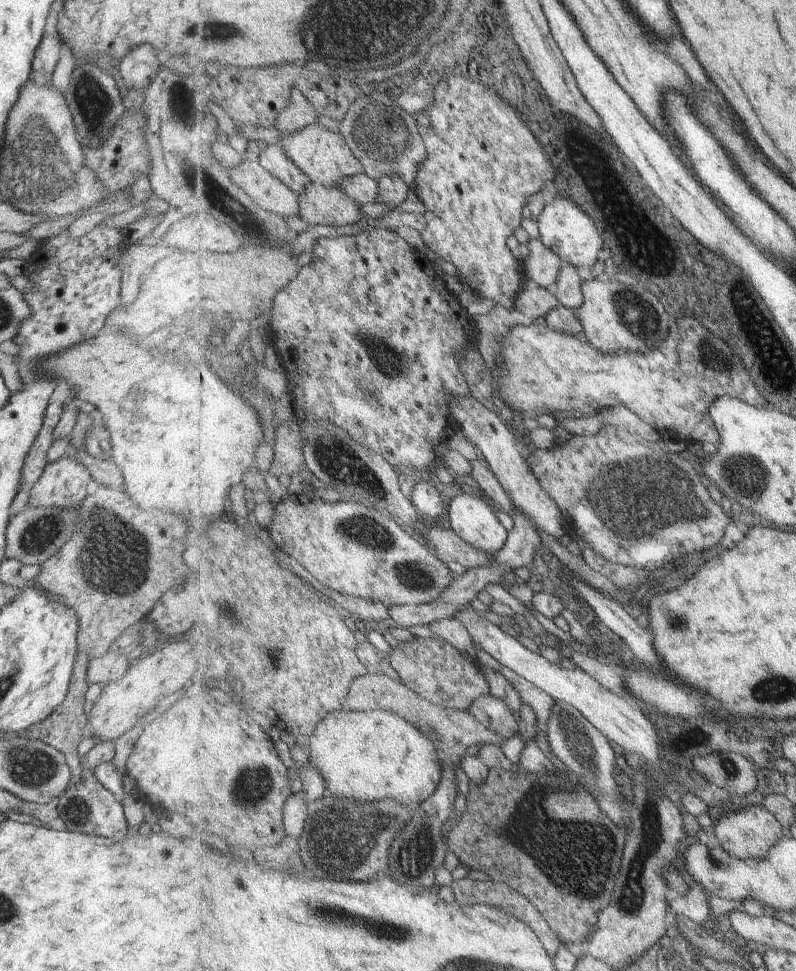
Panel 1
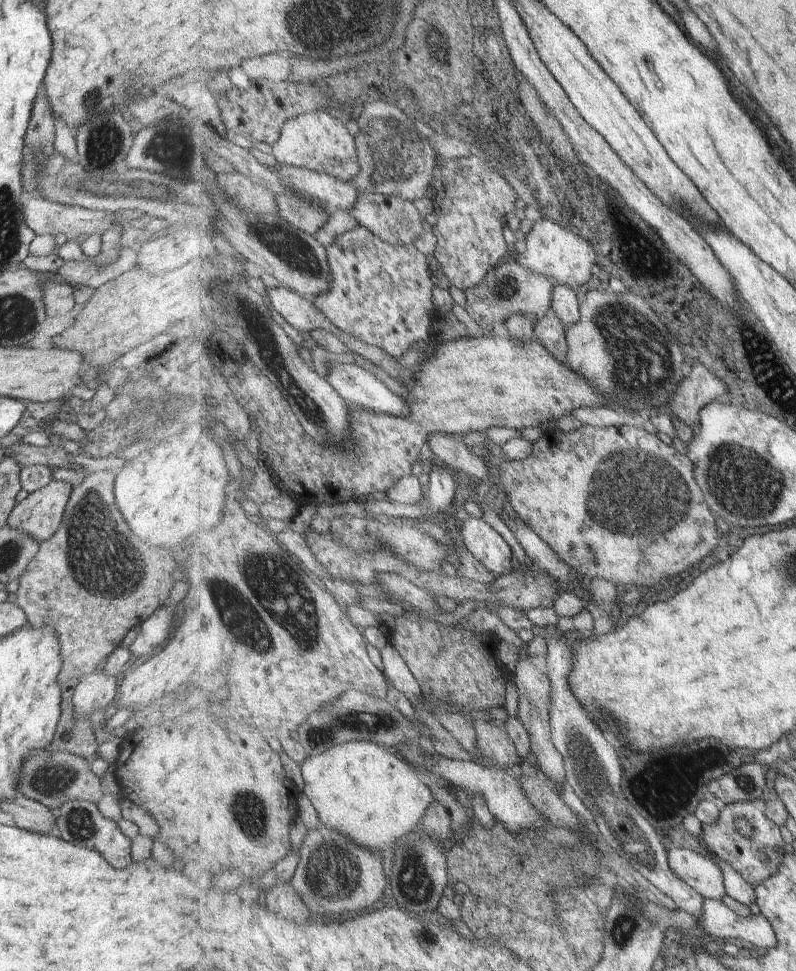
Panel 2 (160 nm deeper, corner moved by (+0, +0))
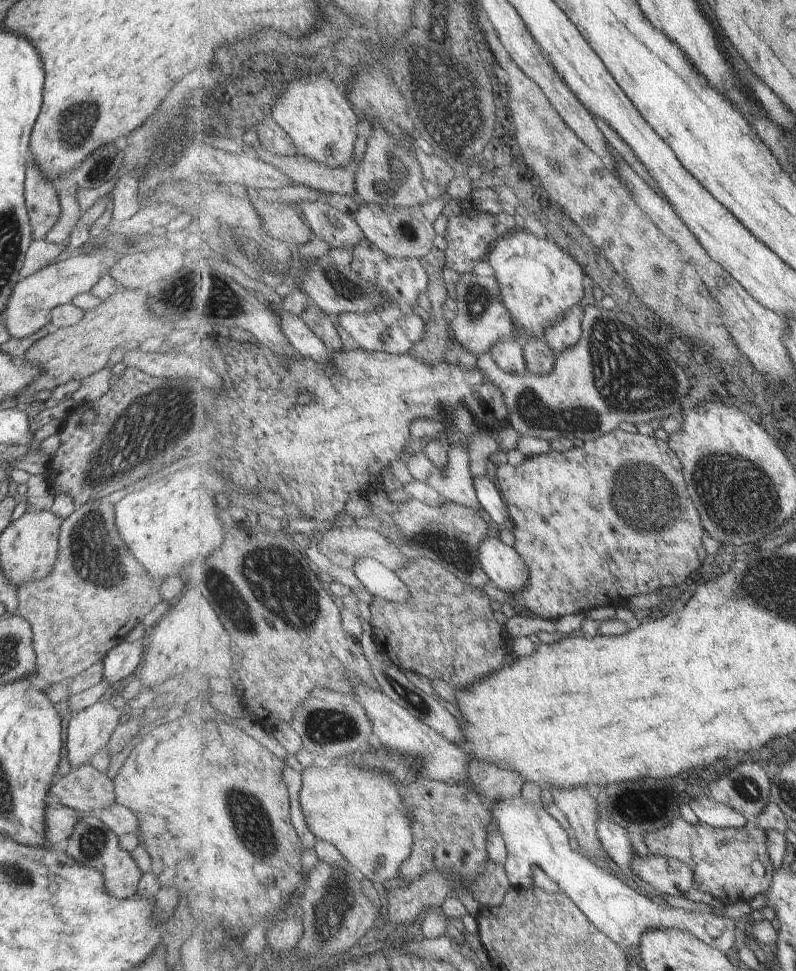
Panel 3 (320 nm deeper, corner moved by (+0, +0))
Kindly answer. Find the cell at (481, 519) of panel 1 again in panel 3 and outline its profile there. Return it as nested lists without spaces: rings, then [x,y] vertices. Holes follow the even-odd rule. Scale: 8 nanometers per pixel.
[[[488,538],[481,546],[481,557],[487,575],[507,595],[518,595],[530,587],[531,568],[515,545]]]

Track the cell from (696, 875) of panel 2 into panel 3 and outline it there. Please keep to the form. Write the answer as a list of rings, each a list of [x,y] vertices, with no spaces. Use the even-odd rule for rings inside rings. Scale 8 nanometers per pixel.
[[[652,853],[636,857],[632,864],[633,877],[638,882],[646,882],[667,895],[680,895],[696,887],[695,870],[678,859]]]

